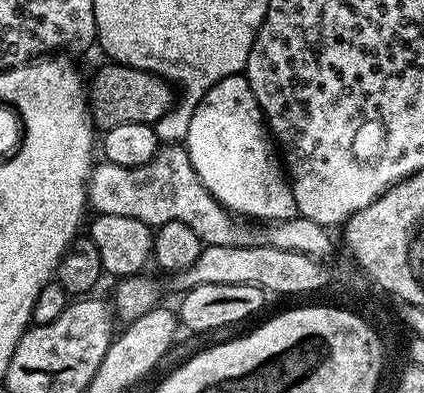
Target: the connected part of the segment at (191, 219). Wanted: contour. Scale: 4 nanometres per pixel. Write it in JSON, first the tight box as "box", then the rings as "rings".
{"box":[88,143,332,258],"rings":[[[183,143],[164,144],[150,162],[146,162],[137,168],[130,166],[118,166],[100,162],[93,167],[92,176],[88,179],[88,202],[93,213],[105,216],[106,214],[122,214],[122,218],[138,218],[138,222],[146,222],[149,228],[155,230],[166,222],[182,222],[198,234],[201,245],[207,246],[258,246],[266,243],[271,248],[278,250],[294,250],[298,254],[315,256],[317,258],[328,258],[332,252],[332,240],[328,237],[329,229],[318,222],[310,222],[305,216],[297,215],[291,220],[282,220],[273,223],[263,232],[263,227],[249,226],[241,222],[228,209],[223,208],[217,200],[210,194],[210,190],[198,178],[194,166],[188,157],[188,150]]]}

